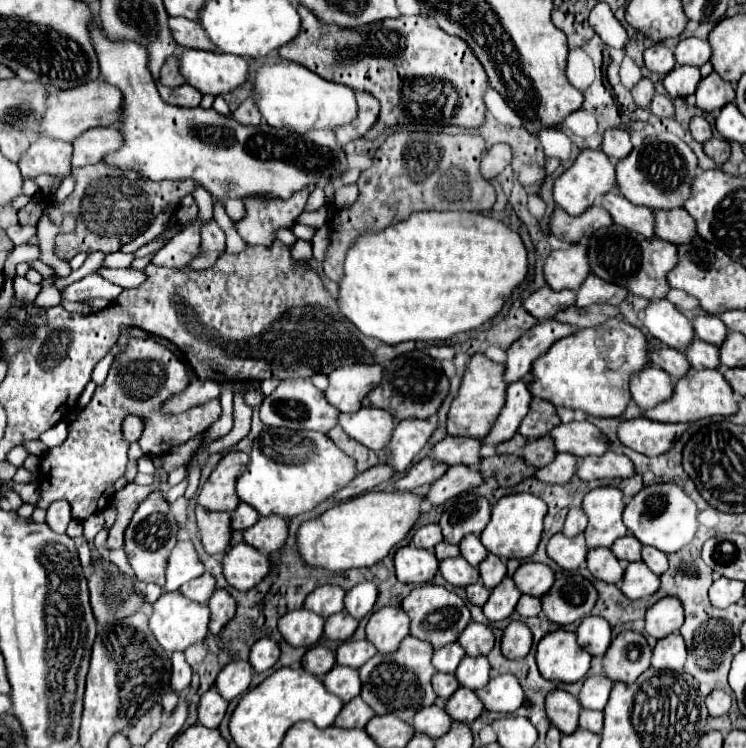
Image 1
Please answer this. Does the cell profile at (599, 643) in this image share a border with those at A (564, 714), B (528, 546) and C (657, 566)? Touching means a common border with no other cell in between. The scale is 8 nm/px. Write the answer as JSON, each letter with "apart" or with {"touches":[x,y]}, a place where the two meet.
{"A":"apart","B":"apart","C":"apart"}

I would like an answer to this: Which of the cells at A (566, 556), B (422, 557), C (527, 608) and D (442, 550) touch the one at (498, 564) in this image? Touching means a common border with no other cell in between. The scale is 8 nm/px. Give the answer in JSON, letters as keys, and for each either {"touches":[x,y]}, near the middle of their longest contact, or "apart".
{"A":"apart","B":"apart","C":"apart","D":"apart"}

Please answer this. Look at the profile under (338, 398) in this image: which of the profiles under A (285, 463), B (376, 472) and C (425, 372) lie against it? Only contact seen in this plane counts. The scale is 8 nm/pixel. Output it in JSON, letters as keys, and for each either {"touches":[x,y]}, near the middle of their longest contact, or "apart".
{"A":"apart","B":"apart","C":{"touches":[376,387]}}

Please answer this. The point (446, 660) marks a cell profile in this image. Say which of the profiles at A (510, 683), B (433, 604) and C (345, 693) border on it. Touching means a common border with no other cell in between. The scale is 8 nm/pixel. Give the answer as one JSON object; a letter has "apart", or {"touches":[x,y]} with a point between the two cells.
{"A":"apart","B":{"touches":[445,646]},"C":"apart"}

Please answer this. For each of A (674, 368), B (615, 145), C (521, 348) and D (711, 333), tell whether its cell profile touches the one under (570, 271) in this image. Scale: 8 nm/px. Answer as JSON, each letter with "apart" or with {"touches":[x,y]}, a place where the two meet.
{"A":"apart","B":"apart","C":"apart","D":"apart"}

